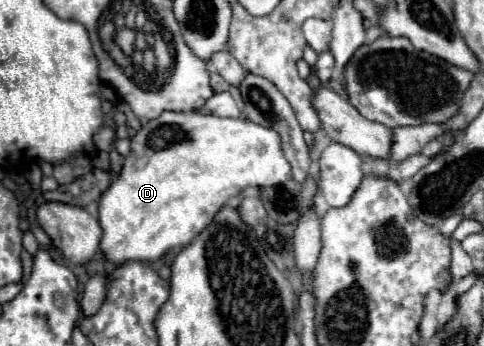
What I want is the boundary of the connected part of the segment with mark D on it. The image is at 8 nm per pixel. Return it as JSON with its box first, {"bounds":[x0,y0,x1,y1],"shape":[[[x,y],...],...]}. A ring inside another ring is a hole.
{"bounds":[100,110,290,262],"shape":[[[190,110],[190,112],[162,112],[156,120],[150,120],[146,126],[142,126],[136,136],[132,138],[132,152],[130,156],[124,160],[122,172],[120,176],[110,184],[110,188],[102,194],[100,198],[100,226],[104,228],[104,236],[102,236],[102,252],[108,260],[112,262],[126,262],[126,260],[140,260],[140,262],[152,262],[158,260],[162,254],[166,254],[172,246],[188,246],[218,214],[218,210],[234,196],[238,196],[246,186],[280,186],[290,178],[290,164],[282,152],[282,142],[280,142],[280,134],[272,128],[260,126],[252,120],[246,118],[220,118],[214,114],[202,114],[198,110]]]}

